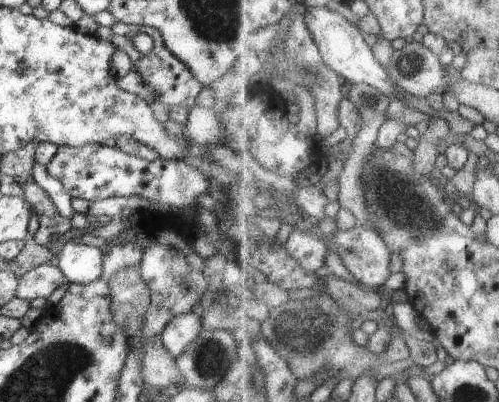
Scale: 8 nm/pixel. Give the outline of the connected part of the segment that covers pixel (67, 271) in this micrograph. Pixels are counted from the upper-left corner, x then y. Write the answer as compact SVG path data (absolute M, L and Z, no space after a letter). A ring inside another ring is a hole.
M68 240L54 257L68 283L87 284L102 274L103 254L99 247Z

